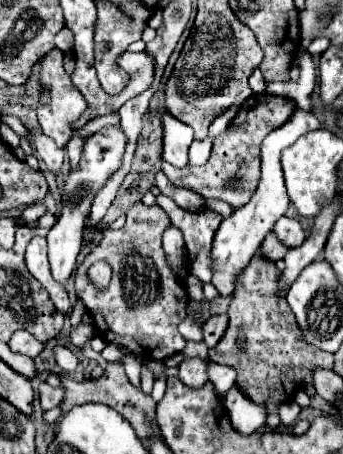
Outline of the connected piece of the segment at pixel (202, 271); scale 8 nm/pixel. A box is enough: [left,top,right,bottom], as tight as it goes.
[157,194,223,282]

